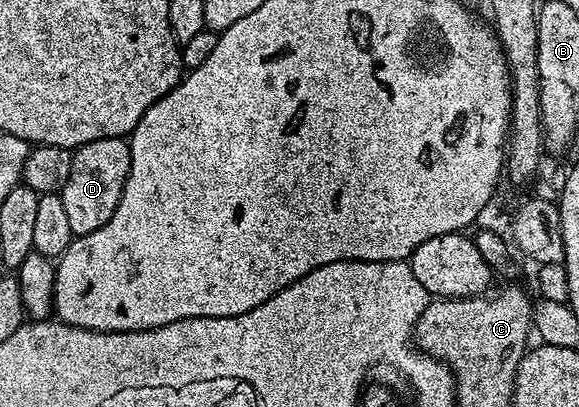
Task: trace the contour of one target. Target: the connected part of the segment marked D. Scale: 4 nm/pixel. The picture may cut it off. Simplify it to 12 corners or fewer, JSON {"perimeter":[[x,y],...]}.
{"perimeter":[[123,137],[72,154],[61,192],[72,236],[113,217],[129,177]]}

